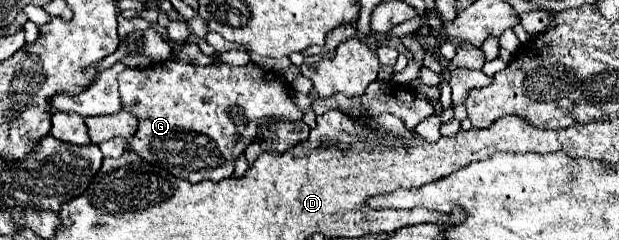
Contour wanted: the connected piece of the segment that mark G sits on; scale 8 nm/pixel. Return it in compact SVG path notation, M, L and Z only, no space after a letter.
M181 60L155 62L149 68L129 68L117 76L119 94L123 110L137 116L139 126L131 138L131 150L151 164L171 172L175 178L187 182L231 178L235 170L235 160L245 152L245 148L257 138L259 126L267 120L279 122L299 122L303 118L301 106L295 104L293 90L283 82L283 78L271 70L249 62L245 66L229 66L217 62L213 66L195 66Z

